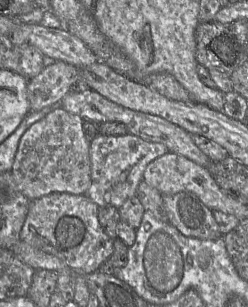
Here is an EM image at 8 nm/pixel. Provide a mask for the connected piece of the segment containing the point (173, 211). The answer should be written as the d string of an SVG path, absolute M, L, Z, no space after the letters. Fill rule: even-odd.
M190 192L162 196L169 222L186 237L215 240L222 236L212 210Z

